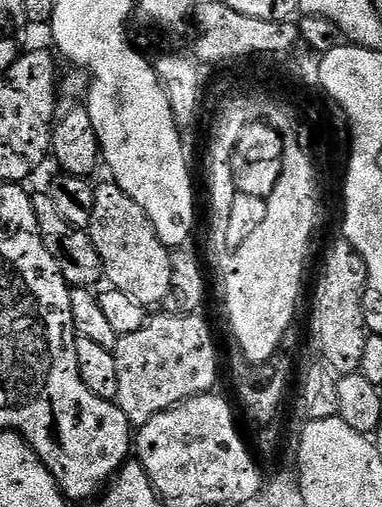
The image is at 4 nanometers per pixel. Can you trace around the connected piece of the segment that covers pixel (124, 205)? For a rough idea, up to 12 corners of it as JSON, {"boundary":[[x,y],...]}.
{"boundary":[[99,184],[88,232],[105,280],[161,306],[171,250],[144,207]]}

